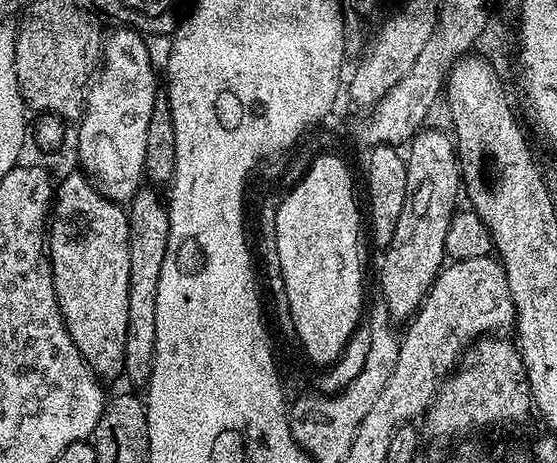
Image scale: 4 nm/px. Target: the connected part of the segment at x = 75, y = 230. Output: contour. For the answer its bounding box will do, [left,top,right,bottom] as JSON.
[46,170,130,382]

